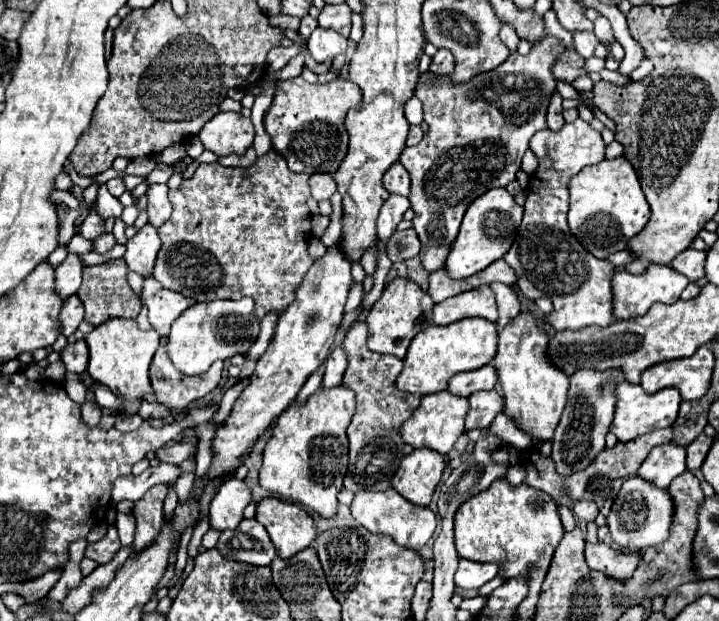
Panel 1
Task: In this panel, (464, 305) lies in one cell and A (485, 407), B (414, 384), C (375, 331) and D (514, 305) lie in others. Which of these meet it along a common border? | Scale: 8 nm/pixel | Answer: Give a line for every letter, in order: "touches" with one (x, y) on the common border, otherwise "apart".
A: apart
B: touches (464, 318)
C: touches (432, 313)
D: touches (495, 302)

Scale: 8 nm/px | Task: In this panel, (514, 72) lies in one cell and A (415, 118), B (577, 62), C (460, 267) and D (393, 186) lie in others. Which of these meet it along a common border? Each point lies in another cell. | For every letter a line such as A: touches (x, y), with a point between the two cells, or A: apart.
A: touches (421, 104)
B: touches (557, 61)
C: touches (463, 217)
D: touches (409, 176)

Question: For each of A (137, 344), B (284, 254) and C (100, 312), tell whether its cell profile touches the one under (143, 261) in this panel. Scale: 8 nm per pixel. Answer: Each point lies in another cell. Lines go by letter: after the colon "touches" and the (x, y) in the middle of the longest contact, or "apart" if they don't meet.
A: apart
B: touches (158, 250)
C: touches (126, 263)

